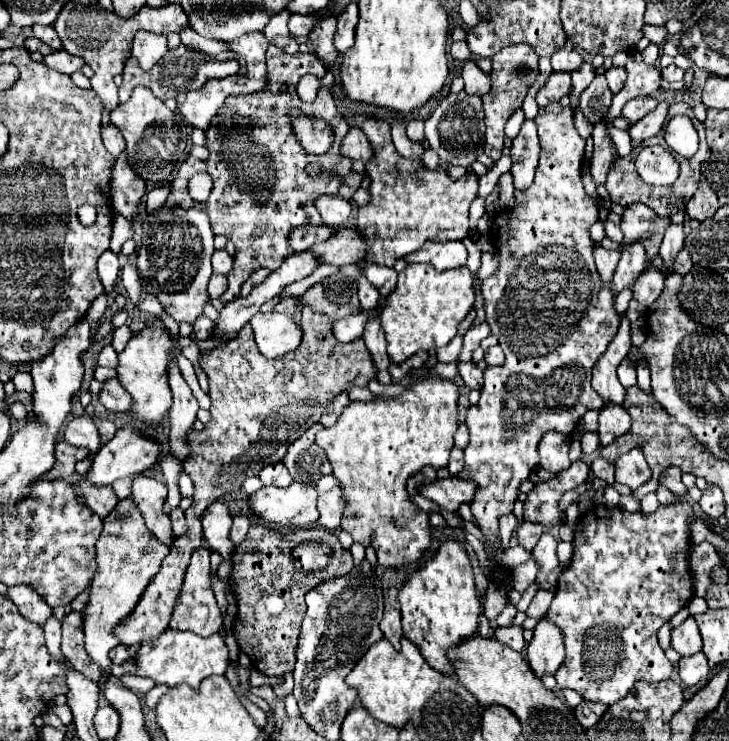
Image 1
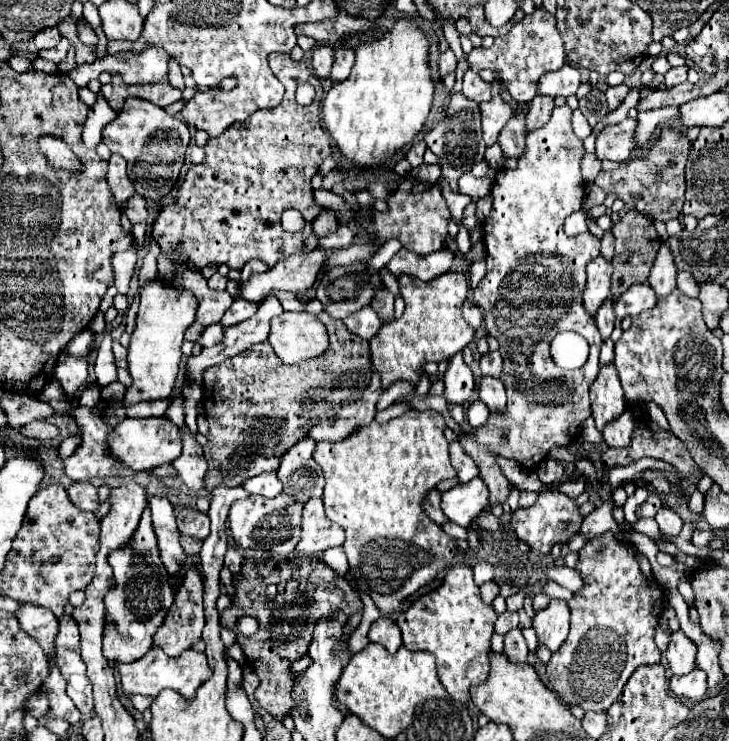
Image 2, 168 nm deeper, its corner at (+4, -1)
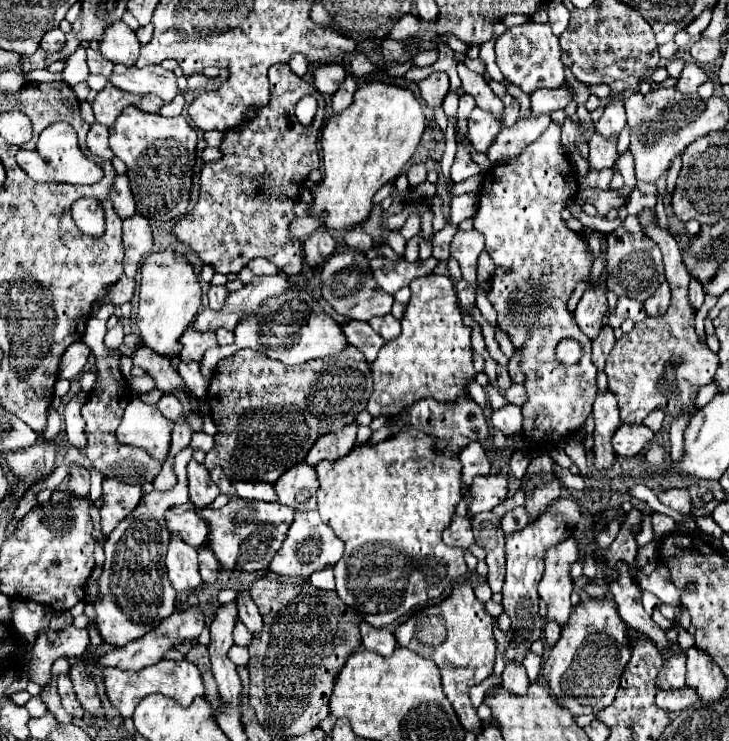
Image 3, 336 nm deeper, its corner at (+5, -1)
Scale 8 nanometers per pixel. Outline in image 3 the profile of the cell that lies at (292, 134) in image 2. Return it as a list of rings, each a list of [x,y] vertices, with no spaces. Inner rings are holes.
[[[277,63],[269,69],[269,81],[271,81],[271,101],[259,109],[253,121],[247,121],[241,127],[229,129],[225,133],[225,139],[221,143],[223,159],[217,163],[205,163],[201,171],[199,201],[195,209],[187,213],[173,227],[173,233],[179,237],[185,249],[193,251],[203,263],[213,265],[215,271],[223,275],[239,273],[255,257],[263,257],[271,261],[273,265],[279,267],[279,271],[285,271],[285,275],[289,277],[299,275],[303,271],[301,243],[289,237],[289,223],[293,219],[293,207],[299,199],[299,189],[305,177],[309,175],[311,169],[319,169],[321,165],[317,141],[325,123],[325,99],[315,87],[311,87],[307,81],[297,77],[289,69],[289,65],[283,65],[283,63]],[[305,95],[313,95],[319,101],[319,111],[311,127],[303,127],[293,115],[295,103]]]

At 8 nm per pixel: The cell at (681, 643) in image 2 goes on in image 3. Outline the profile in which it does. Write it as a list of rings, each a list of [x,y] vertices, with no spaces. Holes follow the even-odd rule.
[[[675,653],[669,659],[665,659],[665,665],[661,667],[657,679],[655,679],[655,687],[661,691],[675,691],[681,689],[685,685],[685,655]]]

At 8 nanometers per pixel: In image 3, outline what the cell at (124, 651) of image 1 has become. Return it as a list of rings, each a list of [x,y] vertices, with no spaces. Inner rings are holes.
[[[187,447],[175,457],[177,485],[171,491],[151,491],[149,495],[143,495],[133,513],[129,513],[105,541],[105,565],[97,581],[99,593],[95,599],[95,613],[101,637],[115,647],[123,647],[125,643],[143,637],[175,611],[177,593],[169,587],[169,579],[165,575],[165,555],[171,535],[165,527],[163,515],[169,507],[173,507],[173,503],[189,501],[185,469],[191,455],[193,451]]]

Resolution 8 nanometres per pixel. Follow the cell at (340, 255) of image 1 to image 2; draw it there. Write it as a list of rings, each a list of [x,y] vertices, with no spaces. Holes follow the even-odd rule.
[[[320,247],[308,253],[294,253],[276,263],[270,271],[252,275],[250,281],[242,285],[242,297],[262,303],[268,295],[272,295],[272,291],[292,291],[296,295],[304,295],[314,285],[324,261],[326,251]]]

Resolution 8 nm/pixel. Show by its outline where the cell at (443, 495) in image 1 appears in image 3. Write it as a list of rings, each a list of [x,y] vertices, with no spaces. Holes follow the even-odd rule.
[[[503,473],[477,477],[471,485],[471,491],[473,503],[469,503],[469,517],[481,511],[491,511],[495,505],[505,501],[509,495],[509,481]]]

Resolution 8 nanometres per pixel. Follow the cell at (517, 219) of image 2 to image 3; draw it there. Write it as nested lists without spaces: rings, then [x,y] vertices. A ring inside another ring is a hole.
[[[551,123],[545,133],[537,141],[525,147],[519,157],[515,157],[507,165],[495,165],[485,173],[483,187],[479,193],[479,207],[473,217],[473,229],[483,233],[485,249],[497,265],[497,271],[491,281],[489,301],[493,303],[499,319],[499,327],[509,333],[515,347],[521,347],[521,369],[527,375],[525,389],[529,401],[521,407],[523,409],[523,433],[529,435],[535,443],[543,441],[557,441],[577,429],[583,427],[587,415],[591,413],[593,401],[597,397],[597,367],[591,363],[591,339],[585,339],[581,329],[575,325],[573,315],[567,311],[567,299],[575,291],[575,285],[589,277],[593,255],[589,251],[587,239],[575,231],[569,231],[561,219],[561,211],[565,209],[565,201],[577,193],[577,179],[573,167],[563,153],[561,145],[561,129]],[[575,339],[579,341],[583,355],[581,361],[575,365],[563,365],[555,357],[555,349],[559,341]]]

